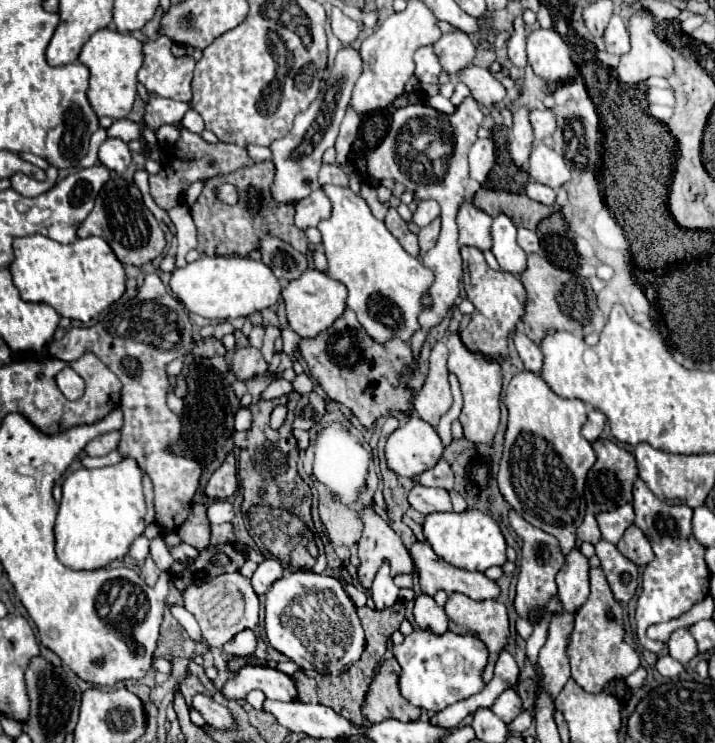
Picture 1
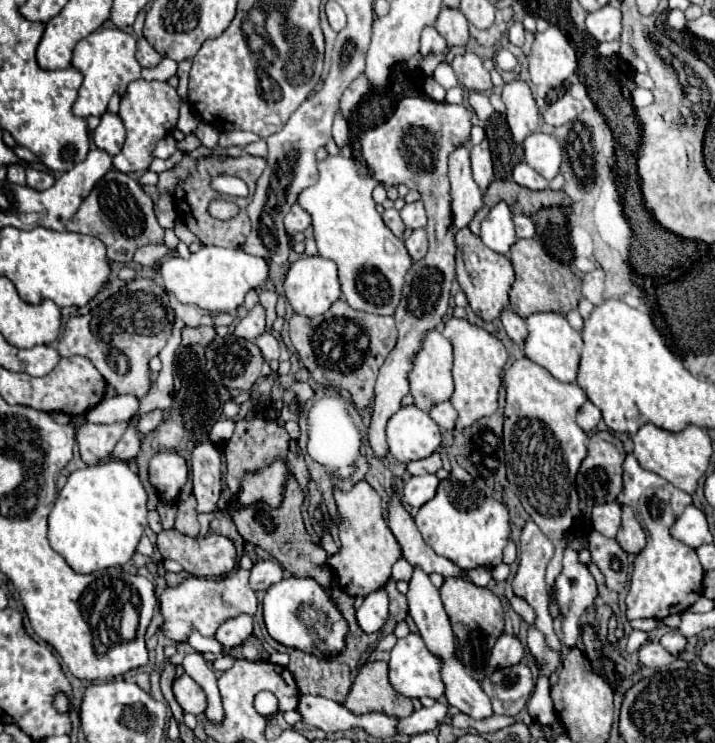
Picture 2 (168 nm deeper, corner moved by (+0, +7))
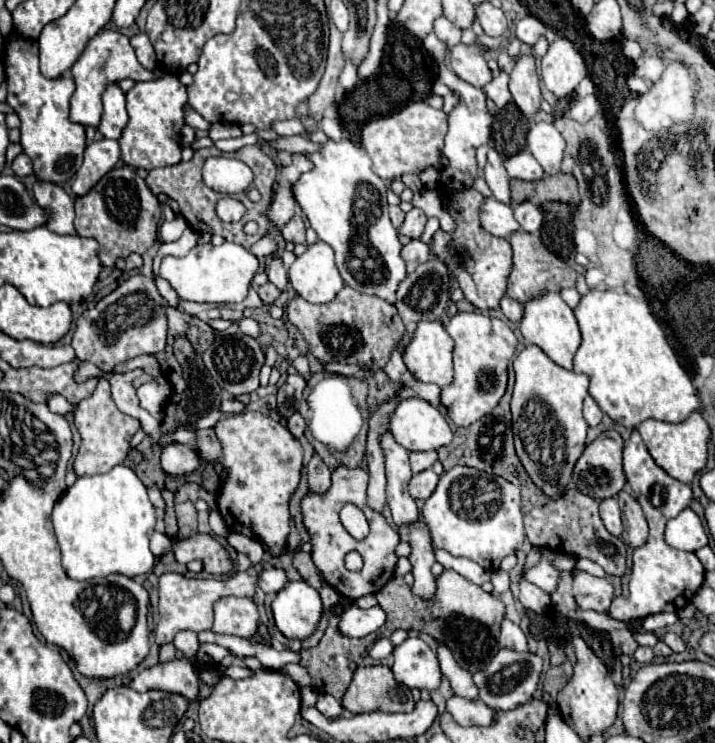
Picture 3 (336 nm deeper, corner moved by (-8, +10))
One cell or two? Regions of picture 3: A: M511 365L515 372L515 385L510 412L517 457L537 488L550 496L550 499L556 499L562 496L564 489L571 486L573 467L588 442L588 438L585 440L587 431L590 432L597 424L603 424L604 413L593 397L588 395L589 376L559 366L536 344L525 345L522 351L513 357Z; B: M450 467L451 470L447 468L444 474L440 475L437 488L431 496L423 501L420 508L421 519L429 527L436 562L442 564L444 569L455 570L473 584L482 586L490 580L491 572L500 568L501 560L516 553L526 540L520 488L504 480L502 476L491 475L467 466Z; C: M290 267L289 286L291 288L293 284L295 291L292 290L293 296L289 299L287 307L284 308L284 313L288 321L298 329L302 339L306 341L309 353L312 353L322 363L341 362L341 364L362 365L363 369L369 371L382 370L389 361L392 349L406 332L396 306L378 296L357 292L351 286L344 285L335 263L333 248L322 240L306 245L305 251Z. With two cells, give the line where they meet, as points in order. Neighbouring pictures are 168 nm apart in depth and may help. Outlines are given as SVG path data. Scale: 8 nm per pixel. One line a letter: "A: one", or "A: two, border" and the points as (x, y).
A: two, border (588, 395), (582, 402), (581, 413), (591, 428)
B: two, border (434, 549), (446, 550), (456, 557), (466, 557), (478, 563), (490, 573)
C: two, border (344, 285), (329, 301), (323, 303), (313, 303), (300, 295), (293, 294)

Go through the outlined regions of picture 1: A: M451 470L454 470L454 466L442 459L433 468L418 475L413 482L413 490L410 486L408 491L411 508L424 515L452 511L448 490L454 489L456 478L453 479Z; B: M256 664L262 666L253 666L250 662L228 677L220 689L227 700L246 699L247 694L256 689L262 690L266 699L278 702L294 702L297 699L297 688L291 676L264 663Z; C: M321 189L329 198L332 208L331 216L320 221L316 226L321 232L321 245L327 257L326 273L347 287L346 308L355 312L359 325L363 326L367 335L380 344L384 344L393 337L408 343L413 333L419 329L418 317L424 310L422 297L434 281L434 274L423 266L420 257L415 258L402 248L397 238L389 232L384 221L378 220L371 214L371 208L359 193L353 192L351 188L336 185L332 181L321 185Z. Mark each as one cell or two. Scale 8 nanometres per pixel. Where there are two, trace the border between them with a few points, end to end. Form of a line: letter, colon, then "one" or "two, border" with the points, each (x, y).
A: two, border (415, 481), (423, 485), (443, 487), (447, 491)
B: one
C: one

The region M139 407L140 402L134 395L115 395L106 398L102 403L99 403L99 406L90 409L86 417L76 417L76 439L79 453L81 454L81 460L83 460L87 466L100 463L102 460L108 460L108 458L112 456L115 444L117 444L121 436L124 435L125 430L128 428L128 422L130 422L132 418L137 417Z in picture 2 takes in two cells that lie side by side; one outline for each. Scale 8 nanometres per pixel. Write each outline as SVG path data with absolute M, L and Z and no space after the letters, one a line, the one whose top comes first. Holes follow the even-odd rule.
M115 395L106 398L99 406L88 411L88 423L97 425L111 425L116 422L130 422L137 417L140 402L134 395Z
M85 416L76 417L75 422L80 457L87 466L108 460L112 456L115 444L128 428L128 422L123 421L111 423L111 425L88 423Z

